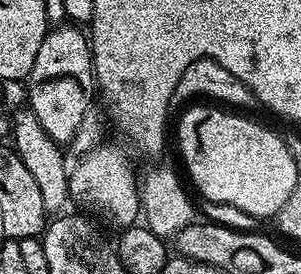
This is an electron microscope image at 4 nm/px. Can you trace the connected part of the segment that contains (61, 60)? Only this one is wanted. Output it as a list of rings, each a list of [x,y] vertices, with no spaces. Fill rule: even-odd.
[[[54,25],[49,28],[40,41],[40,53],[36,53],[36,61],[32,61],[32,69],[28,76],[30,83],[29,110],[36,113],[40,125],[44,125],[44,133],[52,137],[59,145],[73,144],[76,137],[76,129],[84,121],[84,117],[91,114],[90,107],[96,103],[96,80],[94,77],[94,57],[90,54],[90,40],[87,32],[78,25]]]

